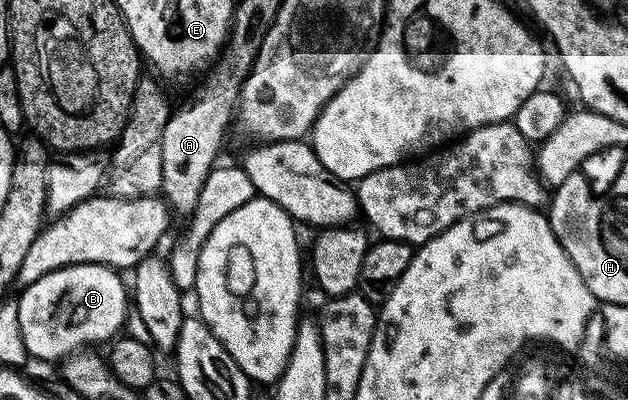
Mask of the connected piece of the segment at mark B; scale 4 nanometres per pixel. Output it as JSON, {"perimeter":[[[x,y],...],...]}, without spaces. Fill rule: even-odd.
{"perimeter":[[[76,264],[75,266],[65,266],[56,272],[48,272],[44,276],[40,276],[40,280],[36,280],[36,284],[25,287],[21,291],[22,295],[16,298],[18,303],[18,311],[20,312],[20,332],[24,336],[24,348],[27,355],[31,359],[39,358],[42,362],[55,362],[61,363],[63,360],[70,357],[71,354],[77,354],[83,348],[90,348],[93,342],[106,342],[109,343],[111,339],[119,333],[118,330],[126,322],[126,306],[128,310],[128,286],[122,283],[123,275],[119,271],[113,270],[110,266],[101,266],[100,264]]]}

